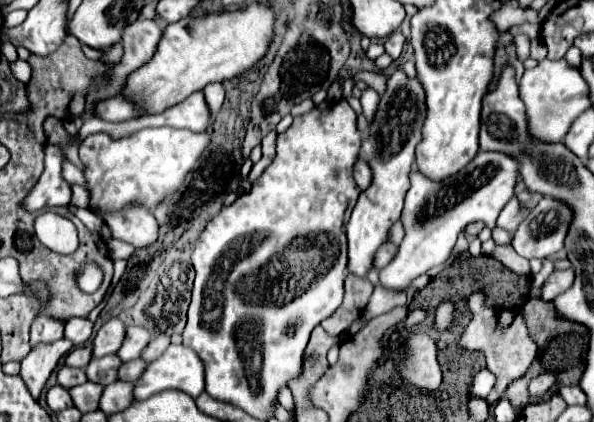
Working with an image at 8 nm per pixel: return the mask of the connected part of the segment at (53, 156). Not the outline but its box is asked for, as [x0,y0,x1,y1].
[23,145,71,211]

